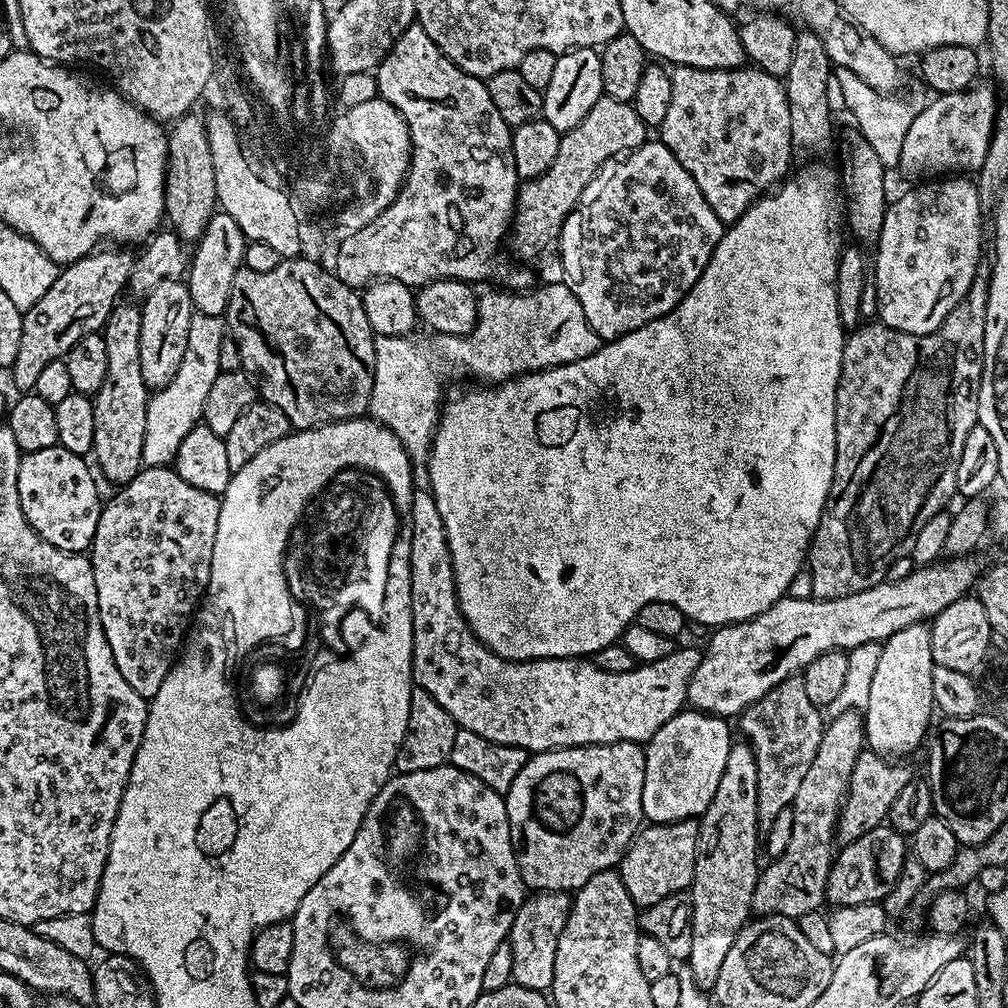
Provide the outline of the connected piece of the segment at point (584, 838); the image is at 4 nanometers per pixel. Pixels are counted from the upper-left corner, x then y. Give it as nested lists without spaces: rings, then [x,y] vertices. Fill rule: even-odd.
[[[631,740],[578,748],[553,748],[551,752],[538,752],[529,758],[504,796],[516,861],[525,889],[571,893],[590,882],[594,874],[615,869],[642,828],[645,774],[644,748]]]

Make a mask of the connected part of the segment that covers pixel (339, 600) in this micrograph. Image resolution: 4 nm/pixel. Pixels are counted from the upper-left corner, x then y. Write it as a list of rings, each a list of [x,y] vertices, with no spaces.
[[[345,468],[304,509],[304,515],[288,538],[284,573],[293,600],[320,619],[326,635],[334,635],[340,619],[355,608],[361,608],[368,616],[379,617],[383,613],[388,589],[388,562],[398,535],[396,524],[396,503],[384,485],[384,479],[362,468]]]

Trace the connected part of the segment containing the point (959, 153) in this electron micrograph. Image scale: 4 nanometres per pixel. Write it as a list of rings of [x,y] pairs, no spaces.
[[[977,82],[965,92],[945,92],[917,111],[902,142],[899,175],[909,176],[912,182],[920,182],[945,174],[979,172],[982,162],[986,160],[986,150],[990,148],[998,107],[997,89],[989,84]]]

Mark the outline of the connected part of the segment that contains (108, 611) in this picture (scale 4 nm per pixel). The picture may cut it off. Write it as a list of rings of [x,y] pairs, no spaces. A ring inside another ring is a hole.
[[[145,466],[140,469],[138,475],[119,489],[120,492],[112,501],[105,503],[100,510],[100,521],[96,536],[92,540],[90,559],[94,570],[94,586],[98,590],[98,614],[102,622],[102,630],[106,634],[106,642],[114,654],[114,662],[130,682],[130,686],[140,696],[151,698],[158,694],[166,674],[172,669],[172,665],[178,659],[178,653],[186,640],[186,633],[190,628],[190,617],[197,611],[198,605],[204,599],[204,593],[208,591],[210,582],[210,570],[214,558],[214,538],[218,538],[218,514],[220,513],[220,496],[215,492],[198,490],[198,486],[190,486],[186,478],[177,474],[172,466]]]

